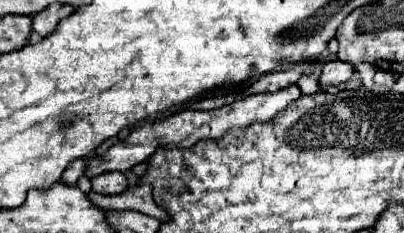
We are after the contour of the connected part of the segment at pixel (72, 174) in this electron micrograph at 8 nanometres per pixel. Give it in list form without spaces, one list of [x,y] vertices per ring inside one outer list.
[[[82,158],[76,160],[74,164],[70,162],[70,164],[68,164],[68,168],[66,168],[66,170],[64,170],[64,174],[62,174],[62,180],[64,180],[66,184],[70,184],[70,186],[72,186],[72,184],[76,184],[79,178],[83,176],[86,164],[86,160]]]

